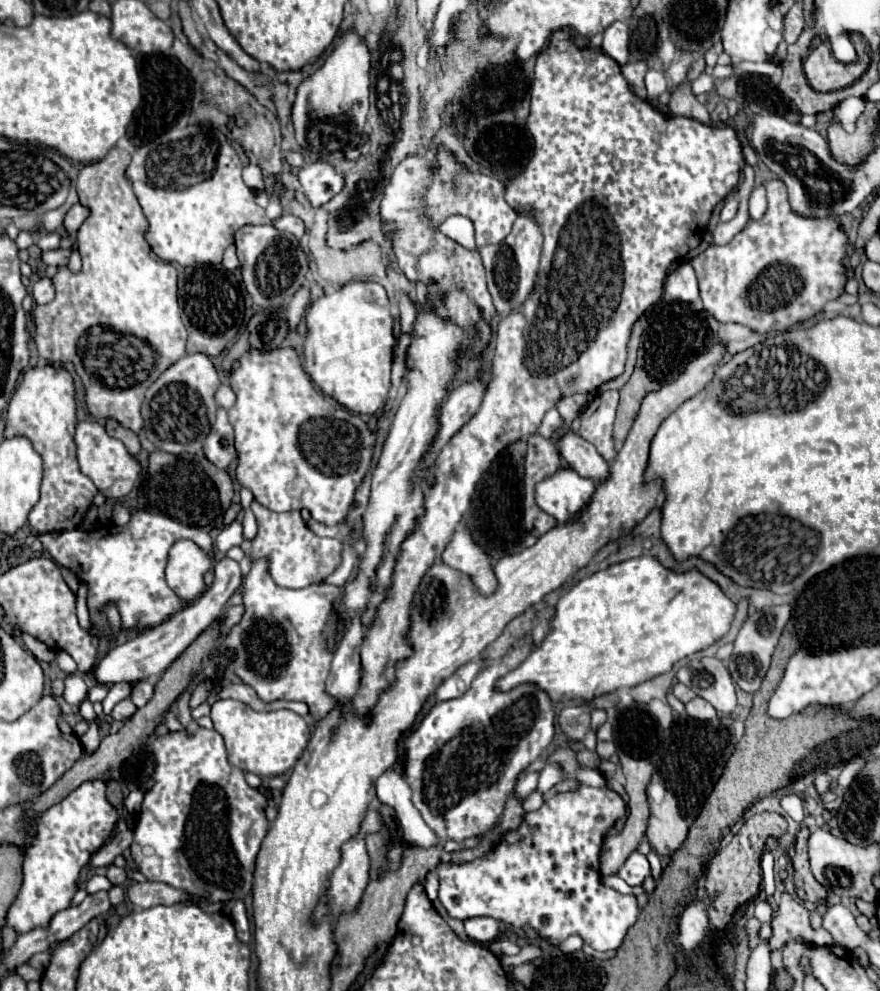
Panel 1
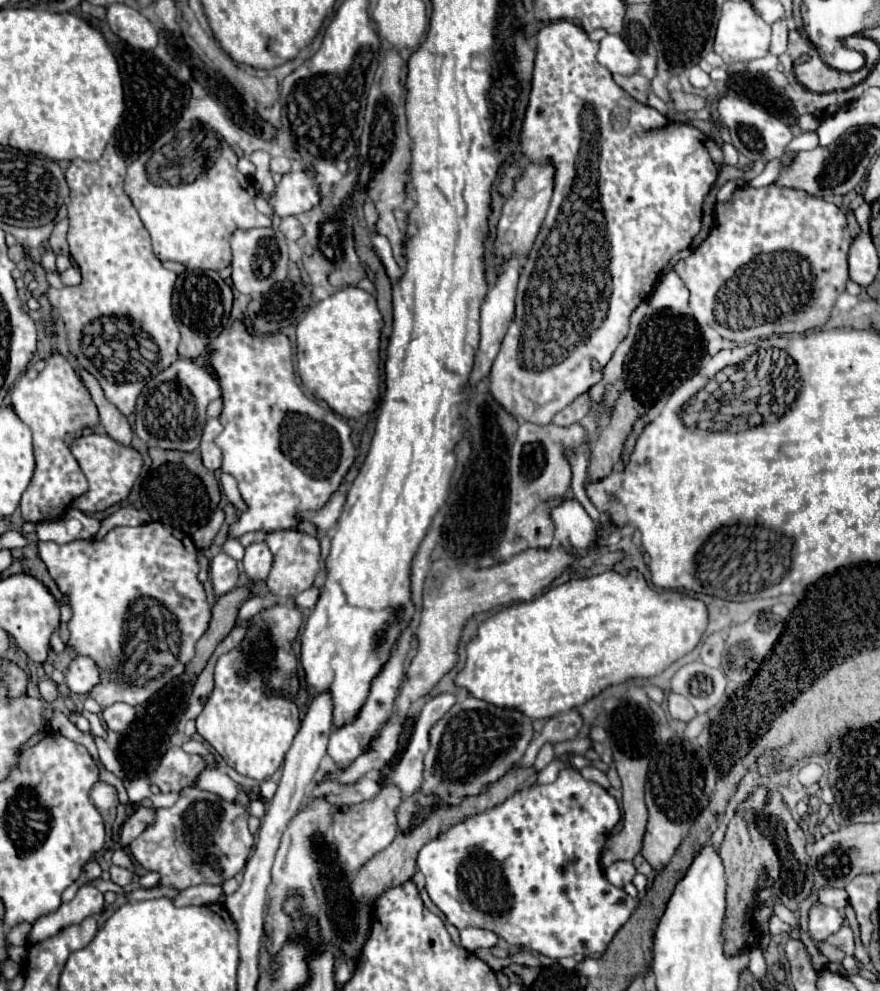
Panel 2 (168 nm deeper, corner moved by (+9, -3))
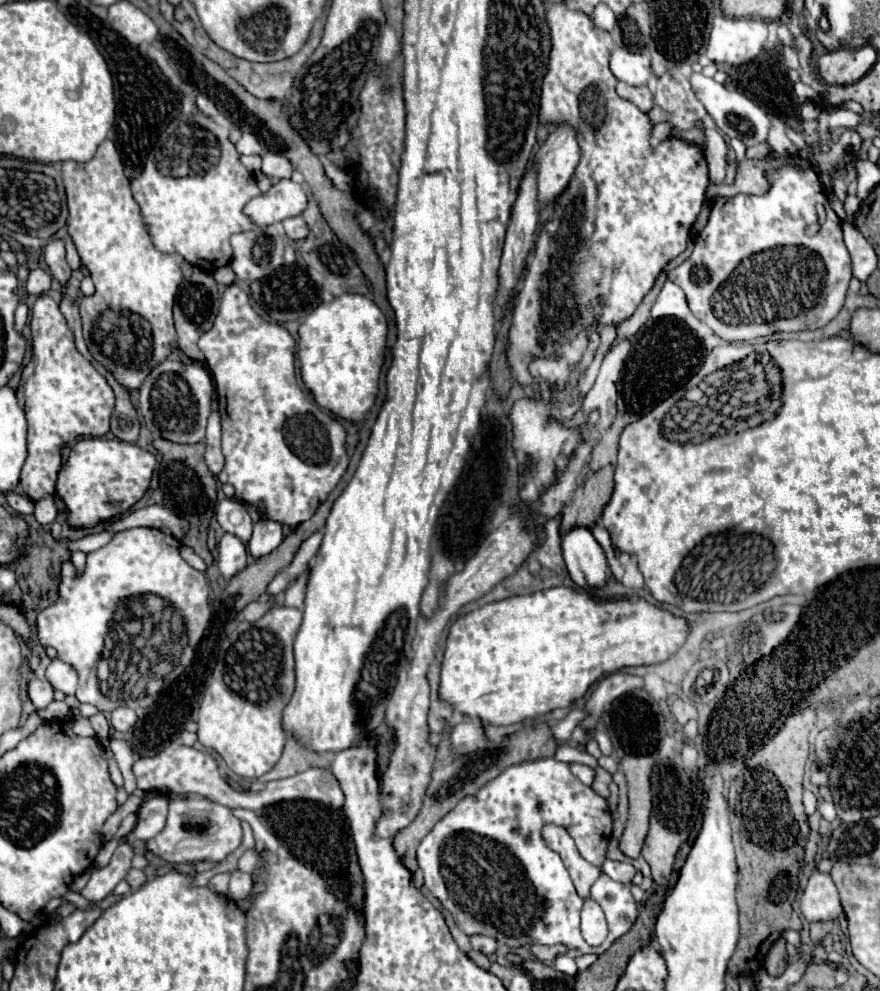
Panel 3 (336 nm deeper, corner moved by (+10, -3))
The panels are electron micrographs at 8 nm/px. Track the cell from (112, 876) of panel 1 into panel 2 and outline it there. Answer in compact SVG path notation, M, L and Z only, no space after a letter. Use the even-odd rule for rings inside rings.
M111 866L109 868L111 872L111 880L119 886L129 886L131 880L133 880L133 872L129 872L127 868L121 868L121 866Z

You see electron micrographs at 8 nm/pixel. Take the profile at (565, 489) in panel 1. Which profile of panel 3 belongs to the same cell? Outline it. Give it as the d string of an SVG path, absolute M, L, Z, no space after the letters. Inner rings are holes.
M574 526L562 536L562 554L572 580L580 588L602 586L608 576L606 556L590 528Z

